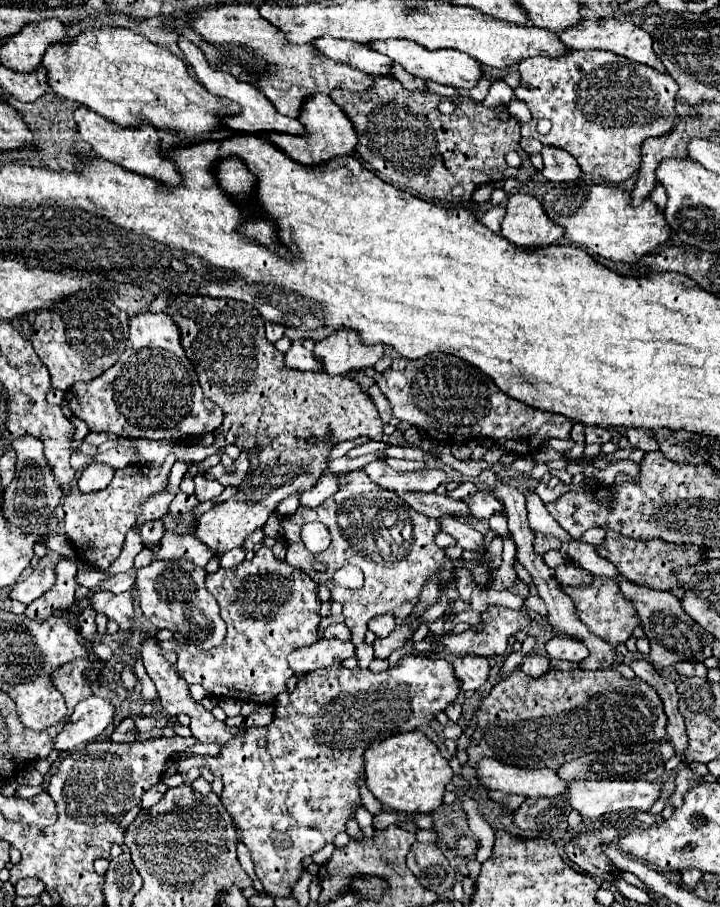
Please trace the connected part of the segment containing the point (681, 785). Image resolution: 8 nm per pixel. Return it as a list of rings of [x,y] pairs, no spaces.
[[[686,766],[686,768],[682,768],[680,772],[678,772],[678,776],[676,776],[676,788],[674,788],[674,794],[672,794],[672,806],[676,808],[676,806],[680,806],[682,802],[682,796],[684,796],[684,792],[692,786],[692,784],[698,784],[698,782],[702,782],[698,776],[694,776],[694,772]]]

